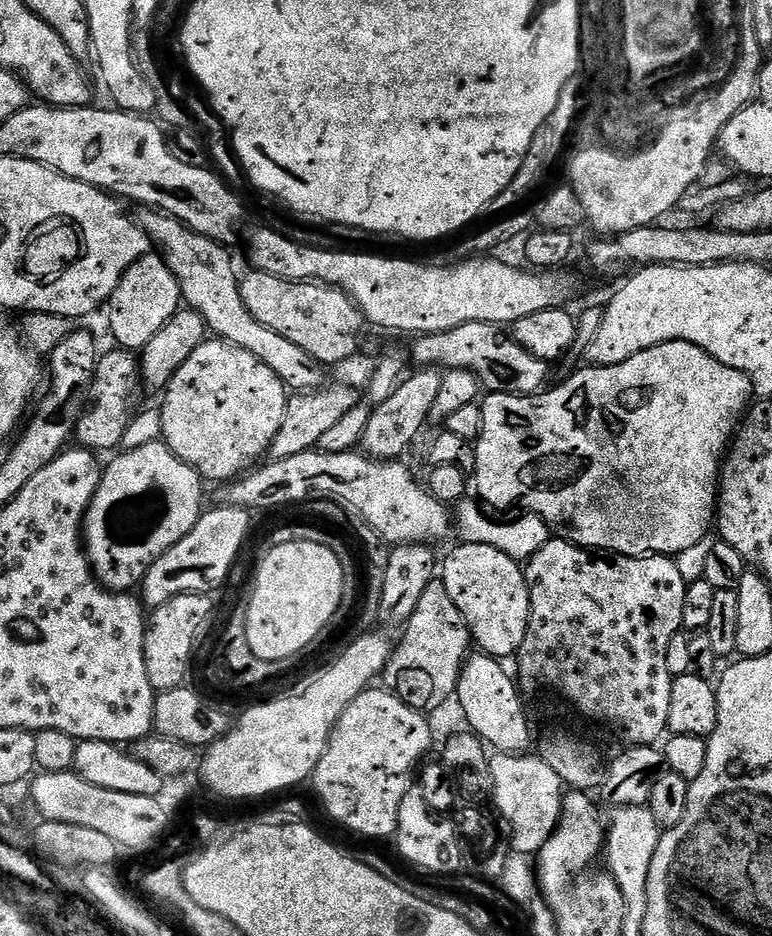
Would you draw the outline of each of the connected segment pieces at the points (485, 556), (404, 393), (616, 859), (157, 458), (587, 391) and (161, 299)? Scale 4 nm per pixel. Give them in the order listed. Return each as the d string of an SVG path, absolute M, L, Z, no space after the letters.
M463 542L457 545L442 560L446 590L454 598L454 606L462 610L462 618L466 618L473 645L485 656L507 661L507 656L515 657L522 646L530 622L530 590L524 568L514 558L502 554L502 550L494 550L494 546Z
M431 366L421 367L420 372L405 375L400 385L386 398L386 402L375 405L372 408L370 422L366 422L366 430L362 441L362 451L365 456L371 456L374 460L399 461L400 456L420 436L424 423L432 420L434 401L438 390L442 386L442 375Z
M646 806L639 808L617 808L611 813L612 824L606 828L606 843L602 853L603 859L608 859L607 871L616 879L616 885L622 890L625 905L643 906L648 885L648 871L650 862L654 862L654 850L658 850L658 842L662 829L658 822L654 822L654 814Z
M147 442L124 451L116 454L121 456L113 455L103 469L98 490L84 515L82 543L98 583L109 592L131 593L150 566L194 530L206 508L206 484L163 442Z
M675 340L650 346L650 350L642 350L626 358L626 362L618 362L614 366L605 368L584 366L581 372L574 373L557 388L551 388L534 396L512 396L508 392L493 392L483 397L482 430L479 438L474 441L476 450L474 488L475 491L476 488L480 491L479 499L489 509L520 507L525 513L544 519L553 537L568 540L577 548L599 550L604 554L618 556L675 558L682 550L690 550L690 546L698 546L698 542L709 539L708 531L713 531L716 518L718 485L724 457L754 396L750 378L746 378L742 370L734 370L734 366L718 362L718 358L714 358L709 352L690 342Z
M149 254L134 262L134 266L122 274L122 282L118 282L114 294L108 299L108 328L119 347L143 350L150 338L154 338L154 334L158 334L158 330L162 330L162 326L166 326L181 307L180 283L174 274L170 274L170 266L166 266L159 254Z

